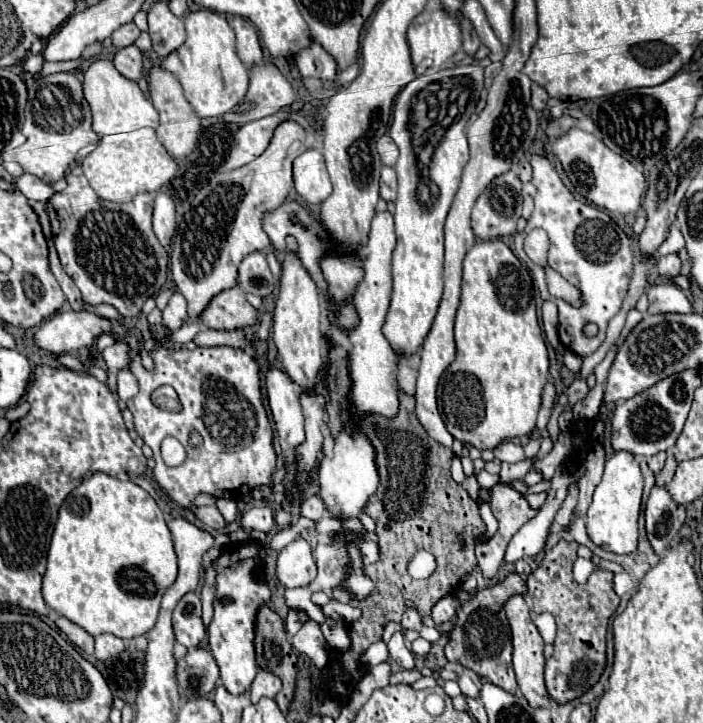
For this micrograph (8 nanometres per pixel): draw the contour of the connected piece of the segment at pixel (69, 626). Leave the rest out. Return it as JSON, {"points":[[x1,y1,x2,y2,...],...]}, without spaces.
{"points":[[59,617,55,623,71,639,73,645,77,645,79,649,83,649,87,655,93,655,93,637,85,629,81,629,79,625,75,625,73,621,69,621,65,617]]}

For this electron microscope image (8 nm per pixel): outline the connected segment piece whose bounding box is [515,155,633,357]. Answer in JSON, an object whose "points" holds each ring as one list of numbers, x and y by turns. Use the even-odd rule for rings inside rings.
{"points":[[535,155,531,159,531,167,533,167,531,181,537,187,535,209,527,221,527,227,515,235,515,251,517,251,519,259,529,267,535,283,539,285,541,297,549,297,543,269,539,265,535,265,523,251,523,239,531,229,541,227,547,231,547,235,551,239,549,265,581,291,581,305,577,305,577,307,563,299,557,299,559,339,569,351,577,353,579,357,587,357,593,351,597,351,597,347,605,341,605,327,607,327,609,319,619,311,619,307,627,295,627,287,629,287,631,273,633,273,631,241,605,211,591,207,583,201,577,201,573,197,569,193,569,189,561,183,557,171,553,169,553,165,547,161,545,155],[587,321,593,321,599,325,599,333,593,339,587,339,583,335,583,325]]}

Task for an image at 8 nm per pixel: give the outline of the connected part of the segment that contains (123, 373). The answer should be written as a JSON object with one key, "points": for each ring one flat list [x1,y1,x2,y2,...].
{"points":[[121,369,121,371,119,371,119,377,117,377,117,395,119,395,119,399,127,401,127,399,131,399,137,391,139,391,139,387,137,387,135,375,133,375,129,369]]}

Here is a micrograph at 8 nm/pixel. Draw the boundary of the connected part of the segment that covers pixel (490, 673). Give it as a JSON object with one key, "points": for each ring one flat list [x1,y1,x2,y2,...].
{"points":[[517,573,507,575,507,579,495,587,477,589,477,593,469,601,465,601,461,611,457,613,455,627,445,647,445,657,449,661,463,663,475,673,483,673,483,677,487,677,489,681,495,681,495,685,513,693,517,689,517,681,511,665,511,629,503,611,503,603,511,595,517,595,517,593,525,595,525,591,527,591,525,581]]}

